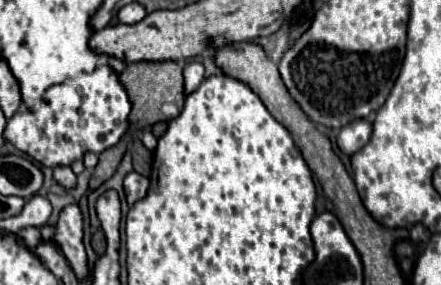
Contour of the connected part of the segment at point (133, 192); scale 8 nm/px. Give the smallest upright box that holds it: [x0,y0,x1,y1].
[124,171,148,207]

